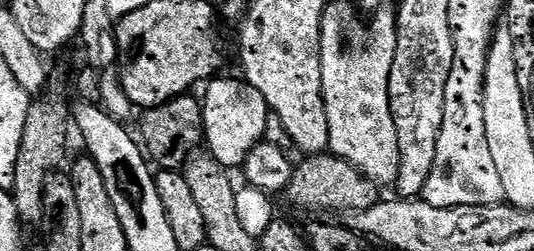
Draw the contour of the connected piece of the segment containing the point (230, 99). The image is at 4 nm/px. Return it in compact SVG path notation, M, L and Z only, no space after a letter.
M217 77L207 83L206 100L201 101L202 105L202 131L204 133L204 144L210 155L216 158L216 162L227 170L241 169L248 158L249 151L261 143L265 132L265 120L270 114L264 100L264 94L256 90L254 86L246 82L245 79Z

